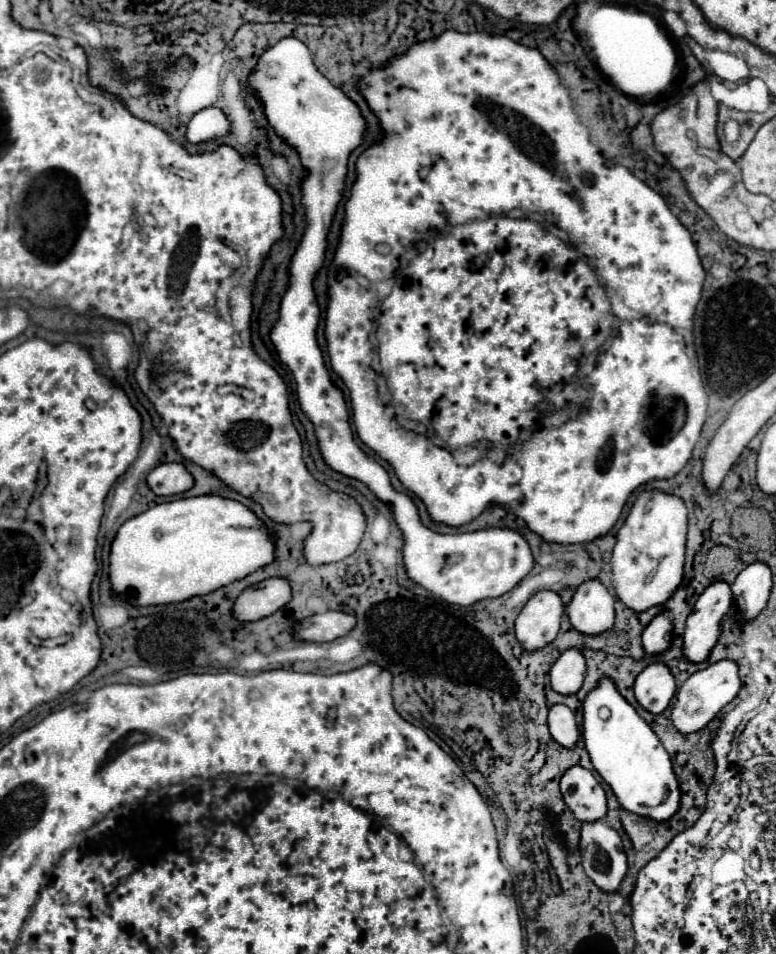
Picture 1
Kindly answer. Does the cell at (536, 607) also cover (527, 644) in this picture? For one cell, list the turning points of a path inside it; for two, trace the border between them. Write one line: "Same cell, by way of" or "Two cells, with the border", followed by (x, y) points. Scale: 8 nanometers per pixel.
Same cell, by way of (532, 626)

